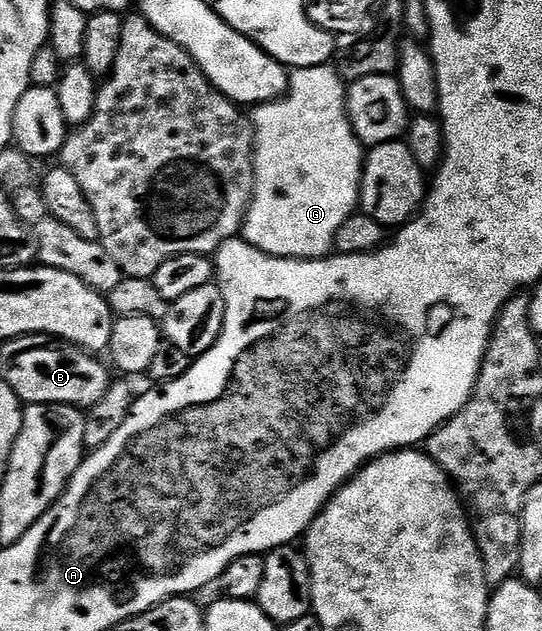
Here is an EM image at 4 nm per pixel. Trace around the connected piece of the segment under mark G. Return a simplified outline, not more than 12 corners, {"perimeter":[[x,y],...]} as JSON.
{"perimeter":[[331,65],[260,103],[242,238],[332,254],[365,148]]}

